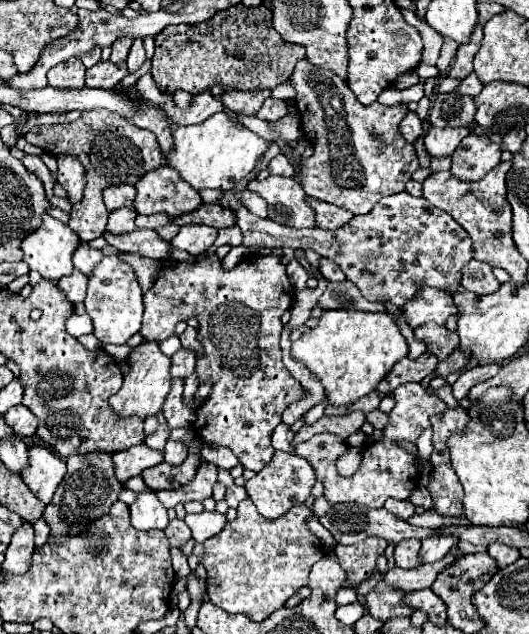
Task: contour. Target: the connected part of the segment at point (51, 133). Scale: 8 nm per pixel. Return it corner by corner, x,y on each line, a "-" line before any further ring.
104,109
84,111
82,117
72,123
32,127
26,133
26,141
40,147
52,157
62,153
72,153
72,157
78,157
82,167
86,169
84,199
72,207
68,221
70,229
74,229
82,241
96,239
106,229
108,209
104,209
104,201
102,201
102,189
106,189
106,185
120,185
120,183
136,185
136,181
142,175
162,165
162,151
152,131
140,129
128,119
120,117
118,113
110,113

